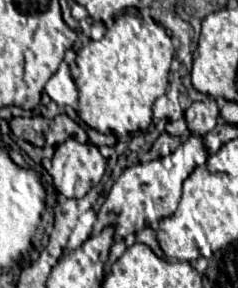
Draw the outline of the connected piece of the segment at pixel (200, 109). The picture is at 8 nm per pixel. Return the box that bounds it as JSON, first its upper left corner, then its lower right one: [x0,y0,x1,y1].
[185,99,219,137]

